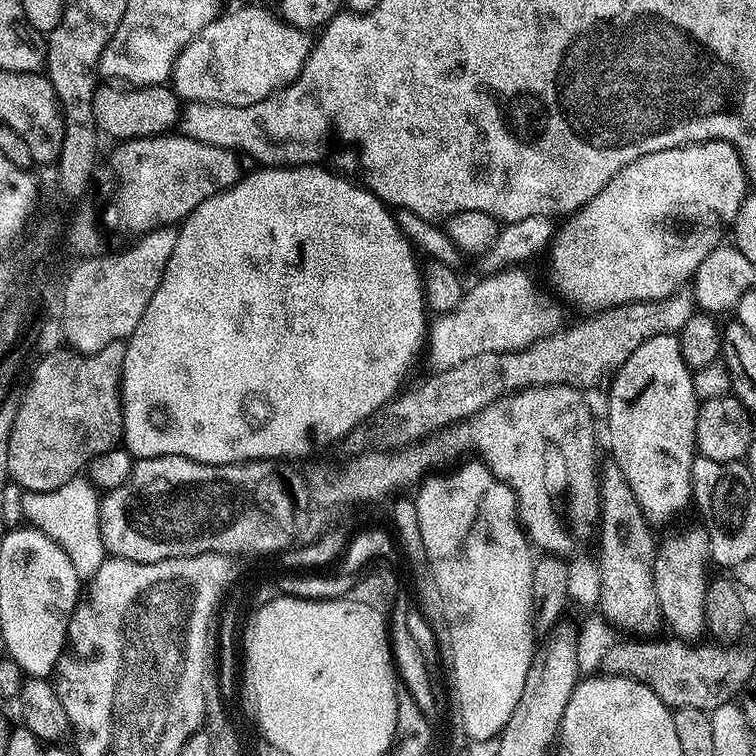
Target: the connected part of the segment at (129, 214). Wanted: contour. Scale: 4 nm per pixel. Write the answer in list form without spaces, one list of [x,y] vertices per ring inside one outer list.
[[[183,134],[143,136],[117,143],[115,147],[112,172],[116,175],[116,189],[112,192],[112,201],[104,208],[104,224],[112,232],[129,232],[132,238],[153,232],[161,226],[179,225],[202,202],[206,202],[206,198],[232,188],[242,175],[242,160],[237,153],[218,146],[206,146]]]

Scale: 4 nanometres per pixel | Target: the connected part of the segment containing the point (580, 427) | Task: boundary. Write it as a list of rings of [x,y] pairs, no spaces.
[[[538,385],[532,388],[524,388],[503,396],[480,412],[474,413],[463,425],[465,427],[464,440],[470,447],[476,448],[475,455],[492,469],[492,473],[497,478],[506,482],[514,490],[520,523],[523,524],[524,531],[528,533],[529,541],[541,553],[555,554],[561,558],[571,557],[581,547],[579,544],[586,543],[591,532],[593,531],[593,535],[597,531],[600,522],[600,481],[598,479],[598,460],[596,464],[596,424],[592,421],[592,408],[588,405],[588,400],[584,396],[586,395],[581,389],[570,385]]]

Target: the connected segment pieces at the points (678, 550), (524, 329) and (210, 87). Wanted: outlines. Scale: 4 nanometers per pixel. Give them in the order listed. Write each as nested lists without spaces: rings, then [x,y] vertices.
[[[702,526],[684,528],[659,541],[654,558],[654,590],[660,615],[672,627],[671,635],[696,642],[705,635],[704,595],[710,583],[708,564],[713,563],[708,532]]]
[[[509,266],[499,272],[485,275],[485,280],[477,282],[473,288],[465,291],[456,309],[437,315],[431,321],[426,341],[426,356],[432,359],[436,372],[458,366],[460,362],[474,357],[476,354],[493,353],[494,351],[522,351],[547,336],[553,336],[561,331],[565,323],[564,312],[544,292],[536,289],[536,280],[524,266]]]
[[[240,8],[237,12],[225,11],[206,30],[202,30],[178,54],[172,66],[170,87],[181,101],[226,106],[250,106],[262,102],[270,95],[288,87],[300,77],[314,40],[303,28],[287,24],[279,15],[264,12],[260,8]]]

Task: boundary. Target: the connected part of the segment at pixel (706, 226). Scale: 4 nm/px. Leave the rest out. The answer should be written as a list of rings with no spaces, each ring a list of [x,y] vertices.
[[[707,140],[701,144],[683,144],[681,148],[670,150],[658,150],[654,154],[646,154],[630,166],[626,166],[590,202],[586,202],[577,210],[571,213],[557,227],[556,235],[550,241],[550,253],[552,252],[552,280],[556,288],[572,304],[580,308],[592,308],[590,310],[603,310],[613,308],[619,304],[632,304],[636,300],[661,300],[670,293],[677,292],[679,288],[685,287],[691,281],[692,276],[702,266],[702,258],[710,254],[710,250],[720,247],[724,231],[729,231],[730,226],[735,225],[738,218],[738,210],[742,202],[747,198],[750,191],[750,179],[748,172],[744,169],[744,158],[740,155],[740,149],[729,140]]]

